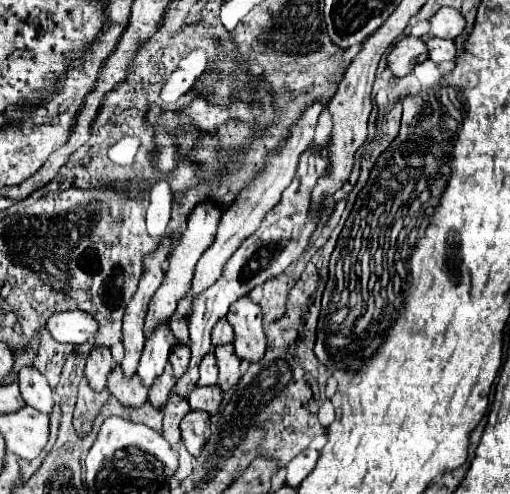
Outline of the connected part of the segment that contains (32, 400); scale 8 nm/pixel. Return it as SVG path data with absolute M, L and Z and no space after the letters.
M21 367L19 391L27 405L35 407L37 411L51 413L51 407L55 405L53 391L51 391L49 383L45 383L45 377L35 367Z

